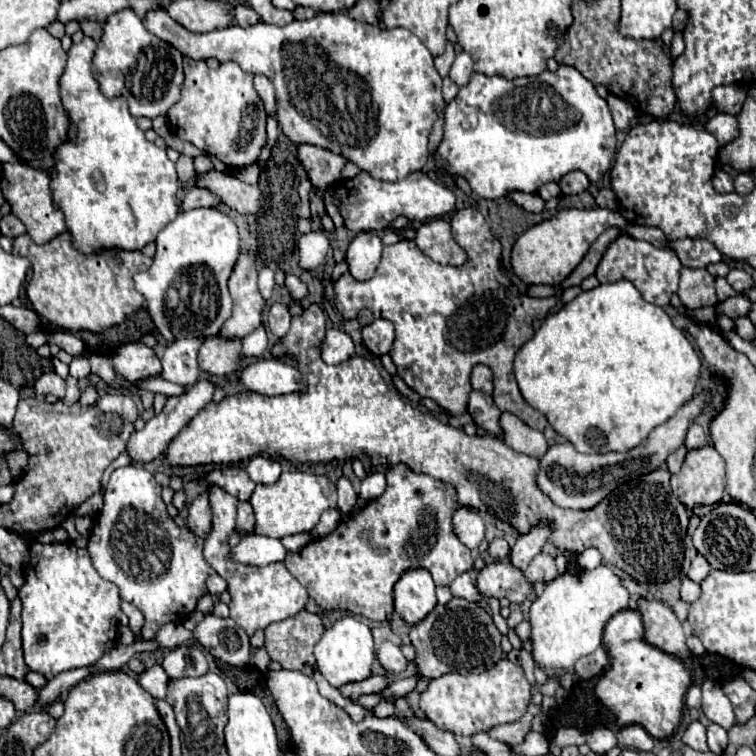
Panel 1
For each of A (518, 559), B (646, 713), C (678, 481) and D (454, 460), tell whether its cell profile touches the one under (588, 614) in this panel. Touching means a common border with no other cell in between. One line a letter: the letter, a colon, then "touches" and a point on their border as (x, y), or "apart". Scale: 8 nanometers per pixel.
A: apart
B: touches (610, 619)
C: apart
D: touches (613, 567)

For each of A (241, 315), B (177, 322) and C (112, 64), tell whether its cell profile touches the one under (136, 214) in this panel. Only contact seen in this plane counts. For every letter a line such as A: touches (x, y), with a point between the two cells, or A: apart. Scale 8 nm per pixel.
A: apart
B: touches (166, 225)
C: touches (125, 97)

